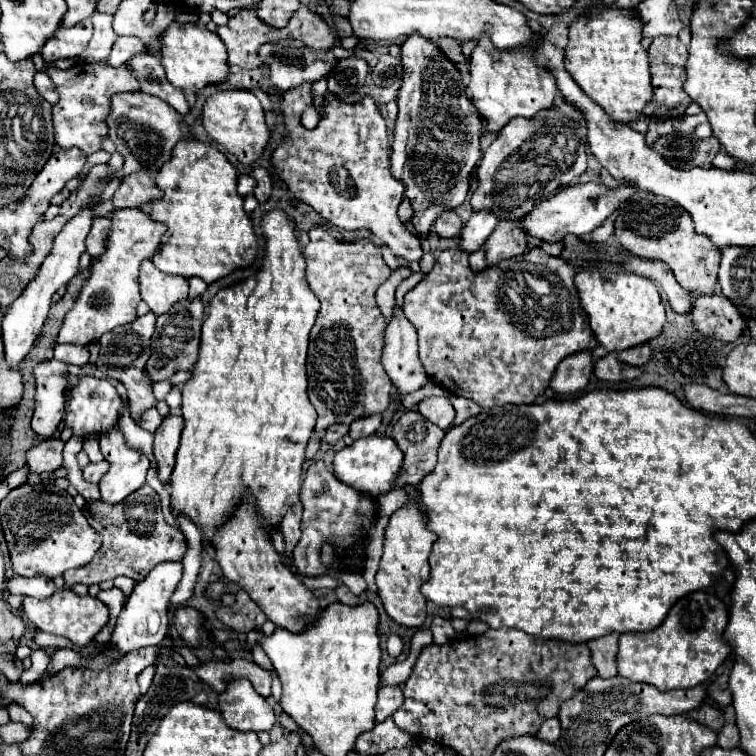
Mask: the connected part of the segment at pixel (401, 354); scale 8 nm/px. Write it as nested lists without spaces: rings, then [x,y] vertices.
[[[394,310],[396,316],[386,326],[386,346],[382,356],[382,366],[386,368],[392,384],[402,392],[410,394],[420,390],[428,376],[418,358],[418,340],[414,326],[406,320],[402,310]]]

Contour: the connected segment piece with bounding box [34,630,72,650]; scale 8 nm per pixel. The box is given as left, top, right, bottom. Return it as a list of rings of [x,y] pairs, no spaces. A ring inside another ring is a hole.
[[[36,632],[34,634],[34,642],[38,648],[44,648],[44,650],[52,650],[56,646],[72,646],[72,642],[68,642],[66,638],[58,638],[58,636],[50,636],[46,632]]]

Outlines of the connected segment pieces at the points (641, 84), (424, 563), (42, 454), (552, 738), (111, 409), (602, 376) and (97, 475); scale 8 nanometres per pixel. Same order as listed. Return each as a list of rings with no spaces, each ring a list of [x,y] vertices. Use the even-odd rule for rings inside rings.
[[[596,8],[584,16],[586,22],[580,18],[570,26],[568,46],[564,68],[570,72],[574,82],[590,96],[616,124],[632,124],[642,116],[644,106],[652,100],[652,84],[650,84],[650,70],[648,70],[648,52],[644,52],[642,40],[642,24],[632,10],[616,10],[616,8]]]
[[[414,502],[406,504],[404,508],[396,510],[390,516],[384,536],[384,554],[376,574],[376,584],[386,614],[400,626],[420,628],[426,620],[426,598],[422,596],[420,586],[428,580],[430,574],[428,556],[436,540],[438,536],[434,536],[434,532],[426,528],[426,520]]]
[[[48,438],[42,440],[38,446],[34,446],[28,452],[28,466],[36,474],[54,472],[62,466],[62,440],[60,438]]]
[[[556,718],[546,720],[546,722],[542,724],[542,728],[538,730],[536,738],[540,738],[540,740],[544,740],[544,742],[554,744],[554,742],[560,738],[560,724],[558,724],[558,720],[556,720]]]
[[[82,376],[68,394],[64,422],[74,428],[74,434],[100,434],[118,424],[120,408],[122,400],[108,380]]]
[[[608,354],[604,358],[600,358],[594,364],[594,374],[598,380],[606,380],[606,382],[624,382],[624,380],[634,380],[640,376],[638,368],[626,366],[622,362],[618,362],[614,358],[614,354]]]
[[[98,462],[98,464],[88,464],[86,468],[82,468],[82,478],[86,480],[86,482],[94,482],[94,484],[98,484],[100,482],[100,478],[106,474],[106,470],[108,470],[108,462]]]

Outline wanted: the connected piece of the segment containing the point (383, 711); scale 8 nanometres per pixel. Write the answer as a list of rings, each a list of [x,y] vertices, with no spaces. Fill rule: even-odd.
[[[380,686],[376,702],[376,722],[382,722],[388,716],[392,716],[400,708],[400,704],[402,704],[400,686]]]

